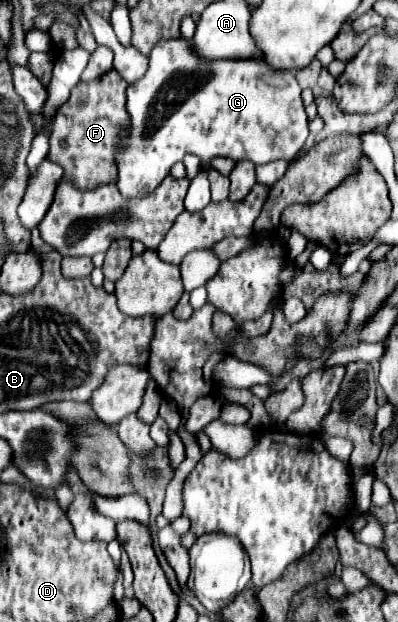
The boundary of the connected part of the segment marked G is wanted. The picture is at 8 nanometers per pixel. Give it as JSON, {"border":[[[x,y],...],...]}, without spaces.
{"border":[[[184,38],[160,42],[150,54],[150,66],[144,78],[128,86],[126,108],[130,114],[130,140],[126,148],[116,154],[118,190],[126,200],[148,196],[186,152],[196,154],[204,164],[208,164],[212,156],[250,160],[254,164],[266,164],[278,158],[286,162],[292,160],[308,138],[308,116],[300,92],[298,80],[290,70],[274,70],[262,58],[210,62],[194,56],[192,46]]]}

